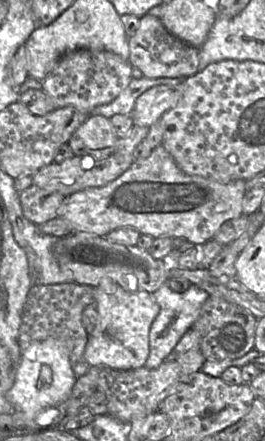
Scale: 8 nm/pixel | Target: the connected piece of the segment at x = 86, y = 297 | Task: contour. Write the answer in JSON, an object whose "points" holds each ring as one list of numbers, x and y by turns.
{"points":[[76,282,33,285,26,298,19,329,18,342,21,353,33,343,48,338,62,339,69,349,69,359,75,376,78,378,86,374,90,365,85,360,84,351,89,334,82,323,82,313,87,306,95,304,94,290,93,286]]}

